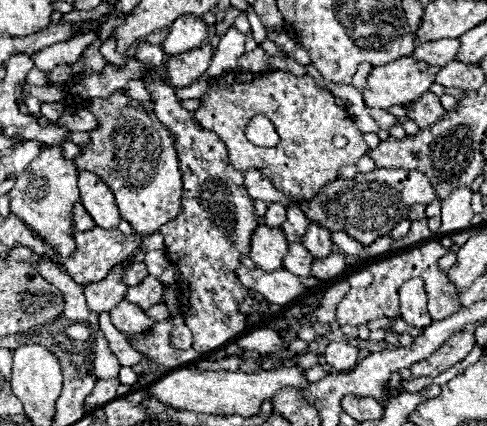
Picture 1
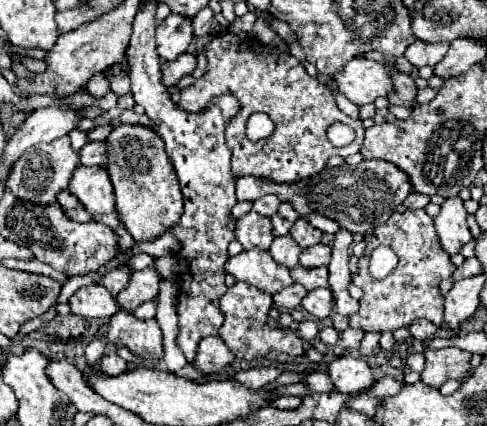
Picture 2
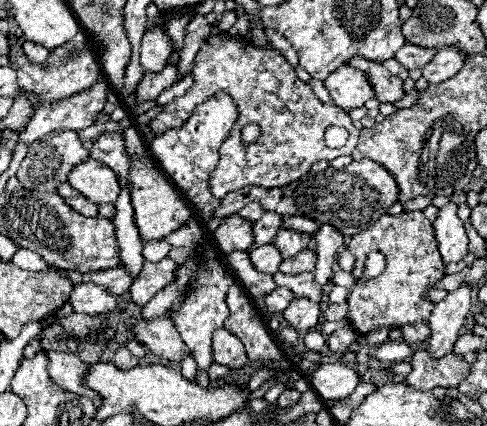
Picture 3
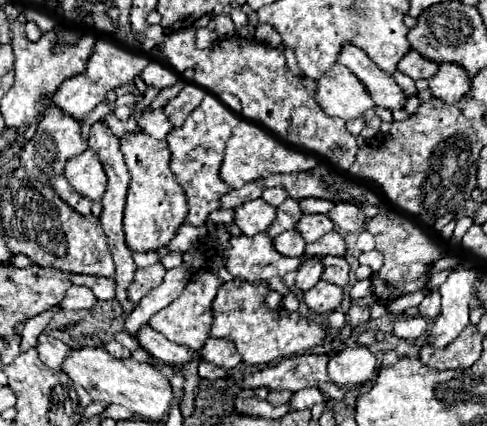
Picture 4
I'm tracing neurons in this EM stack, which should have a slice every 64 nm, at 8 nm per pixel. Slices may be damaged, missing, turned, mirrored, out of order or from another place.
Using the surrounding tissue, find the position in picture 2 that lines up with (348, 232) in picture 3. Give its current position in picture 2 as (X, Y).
(358, 229)

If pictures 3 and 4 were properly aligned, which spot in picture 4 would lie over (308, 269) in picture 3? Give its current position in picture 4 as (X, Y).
(333, 249)

